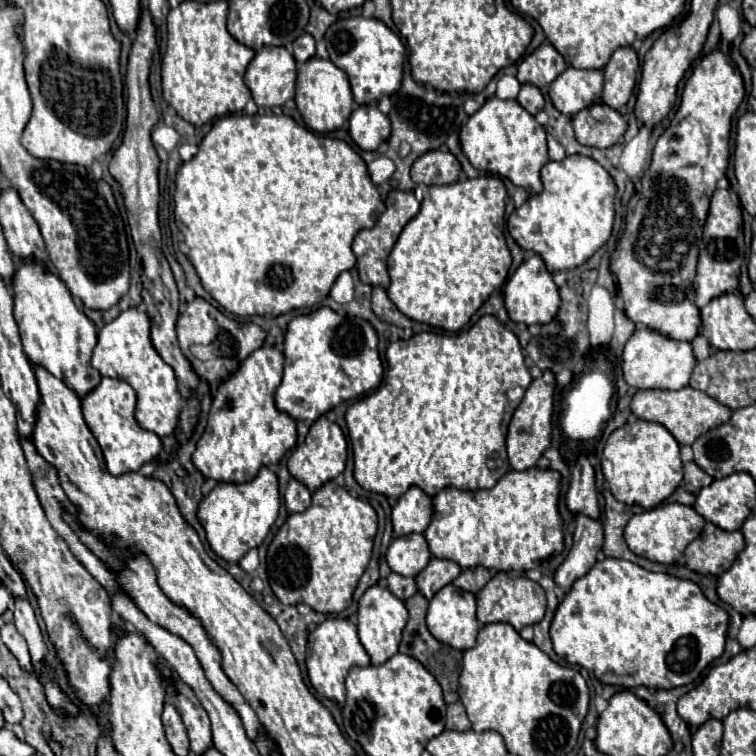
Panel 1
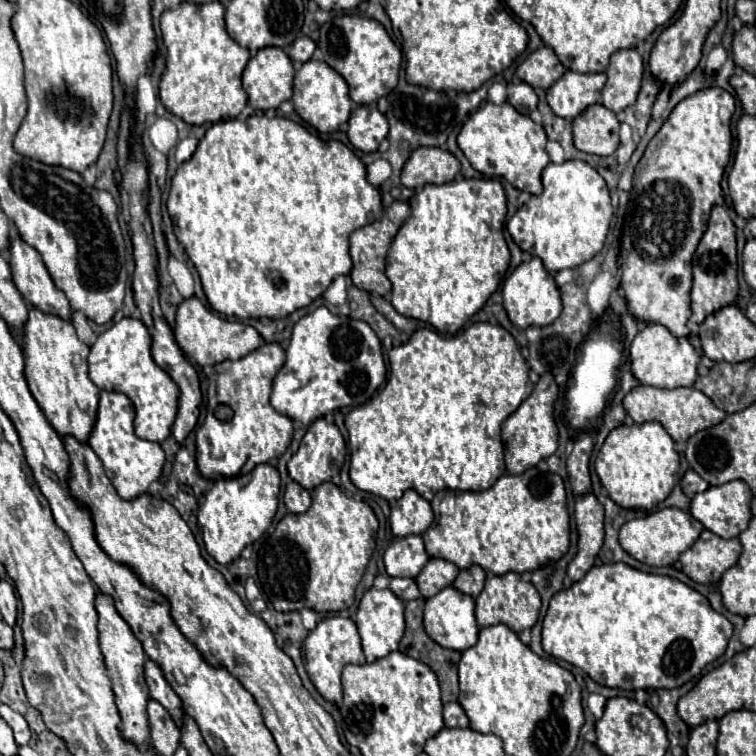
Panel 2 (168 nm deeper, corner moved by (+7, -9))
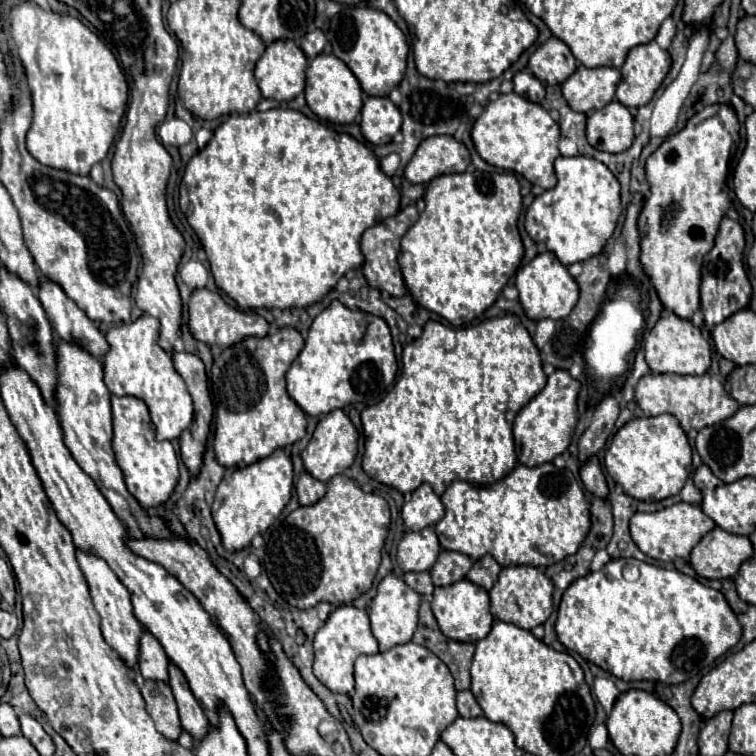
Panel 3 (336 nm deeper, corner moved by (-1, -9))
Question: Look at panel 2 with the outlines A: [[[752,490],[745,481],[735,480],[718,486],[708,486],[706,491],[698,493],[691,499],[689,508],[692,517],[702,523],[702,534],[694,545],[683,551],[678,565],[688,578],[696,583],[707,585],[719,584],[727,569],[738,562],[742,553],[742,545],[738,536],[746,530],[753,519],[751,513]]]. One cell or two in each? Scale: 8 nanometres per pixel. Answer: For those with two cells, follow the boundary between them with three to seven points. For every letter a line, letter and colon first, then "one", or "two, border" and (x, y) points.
A: two, border (704, 528), (724, 538), (737, 538)

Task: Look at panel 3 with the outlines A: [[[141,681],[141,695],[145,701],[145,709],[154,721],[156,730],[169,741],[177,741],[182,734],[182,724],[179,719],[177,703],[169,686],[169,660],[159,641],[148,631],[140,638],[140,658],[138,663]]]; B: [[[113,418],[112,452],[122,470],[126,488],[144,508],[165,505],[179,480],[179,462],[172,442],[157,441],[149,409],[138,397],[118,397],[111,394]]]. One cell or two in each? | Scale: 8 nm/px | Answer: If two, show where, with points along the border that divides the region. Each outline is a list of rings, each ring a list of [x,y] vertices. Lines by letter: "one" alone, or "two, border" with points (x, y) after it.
A: two, border (142, 680), (154, 679), (168, 684)
B: one

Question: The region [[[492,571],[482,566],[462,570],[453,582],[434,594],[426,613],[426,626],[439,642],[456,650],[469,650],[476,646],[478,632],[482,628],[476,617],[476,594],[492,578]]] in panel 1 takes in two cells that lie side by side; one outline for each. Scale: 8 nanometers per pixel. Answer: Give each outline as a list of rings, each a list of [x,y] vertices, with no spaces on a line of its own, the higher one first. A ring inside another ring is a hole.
[[[482,566],[468,568],[467,570],[462,570],[452,584],[459,590],[476,595],[489,582],[492,575],[492,571]]]
[[[452,583],[444,586],[429,601],[426,626],[431,635],[447,646],[462,651],[474,648],[478,632],[482,628],[476,617],[476,595],[457,589]]]

